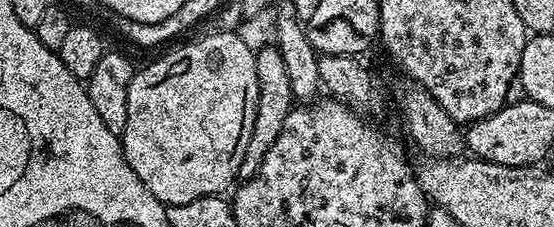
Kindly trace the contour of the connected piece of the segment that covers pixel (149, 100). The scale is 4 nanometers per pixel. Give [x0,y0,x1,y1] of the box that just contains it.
[120,30,258,207]

